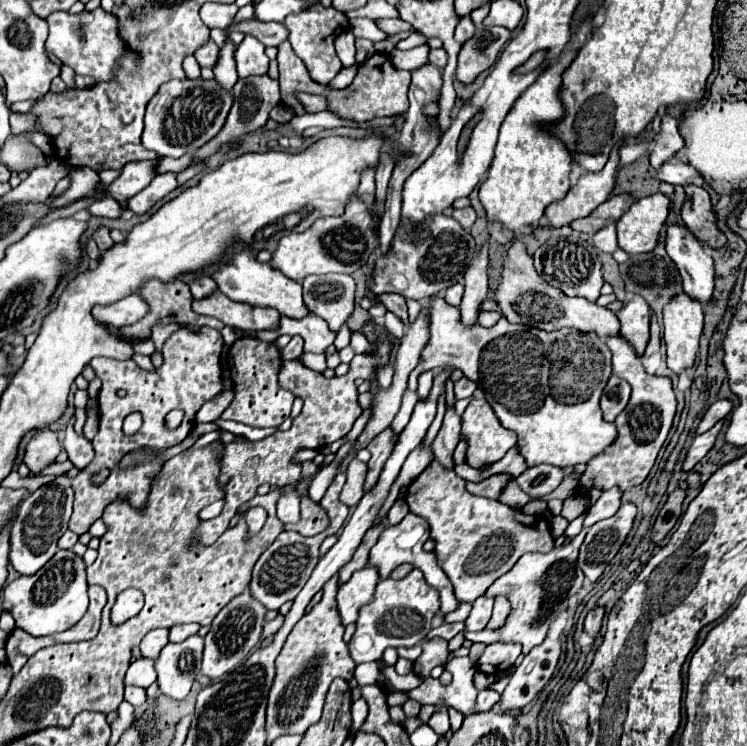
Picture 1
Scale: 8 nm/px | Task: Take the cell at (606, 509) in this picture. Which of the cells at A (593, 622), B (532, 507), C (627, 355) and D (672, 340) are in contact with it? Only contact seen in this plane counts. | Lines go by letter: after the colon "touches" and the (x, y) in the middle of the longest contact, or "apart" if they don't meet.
A: apart
B: apart
C: touches (615, 487)
D: apart

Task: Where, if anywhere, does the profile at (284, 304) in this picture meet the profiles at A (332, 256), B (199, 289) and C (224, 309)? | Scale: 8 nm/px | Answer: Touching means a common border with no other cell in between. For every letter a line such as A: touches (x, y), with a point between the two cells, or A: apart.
A: touches (282, 273)
B: touches (215, 282)
C: touches (248, 303)

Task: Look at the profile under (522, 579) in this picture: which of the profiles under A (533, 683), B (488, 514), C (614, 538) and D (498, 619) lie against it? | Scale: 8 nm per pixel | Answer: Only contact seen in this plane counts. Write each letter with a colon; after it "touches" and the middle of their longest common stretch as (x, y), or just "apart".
A: touches (534, 647)
B: touches (516, 562)
C: touches (582, 571)
D: touches (508, 613)

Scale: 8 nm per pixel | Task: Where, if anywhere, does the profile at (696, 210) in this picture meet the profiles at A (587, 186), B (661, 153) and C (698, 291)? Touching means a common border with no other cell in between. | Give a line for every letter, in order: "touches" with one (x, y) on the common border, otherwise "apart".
A: apart
B: apart
C: touches (697, 238)

